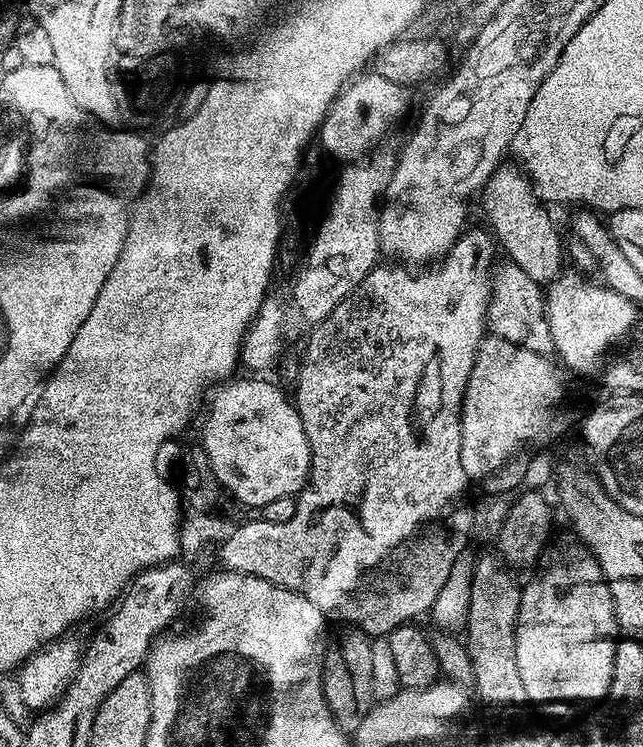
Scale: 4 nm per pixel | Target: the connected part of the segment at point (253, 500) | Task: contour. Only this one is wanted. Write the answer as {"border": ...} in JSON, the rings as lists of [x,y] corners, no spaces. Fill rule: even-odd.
{"border":[[[252,378],[256,380],[229,379],[219,385],[211,393],[204,416],[204,429],[200,436],[204,439],[202,449],[209,458],[209,464],[223,491],[232,495],[245,509],[266,506],[266,502],[275,502],[277,498],[296,496],[308,482],[312,473],[312,451],[306,438],[306,430],[302,426],[300,411],[295,403],[276,384],[264,380],[268,378]]]}

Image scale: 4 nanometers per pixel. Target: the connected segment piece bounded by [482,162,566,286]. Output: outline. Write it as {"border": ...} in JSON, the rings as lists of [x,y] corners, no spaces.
{"border":[[[508,162],[497,168],[482,189],[484,212],[488,215],[487,227],[511,263],[526,270],[536,284],[547,286],[562,275],[566,248],[563,243],[560,245],[560,236],[552,229],[552,220],[548,217],[549,209],[536,195],[531,180],[515,163],[512,164]]]}

